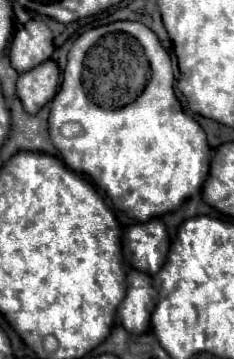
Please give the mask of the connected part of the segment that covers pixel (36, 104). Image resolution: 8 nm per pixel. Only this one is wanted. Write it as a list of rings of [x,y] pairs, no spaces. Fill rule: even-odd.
[[[50,59],[32,71],[20,73],[18,77],[18,97],[28,113],[38,113],[52,97],[60,85],[58,65]]]

